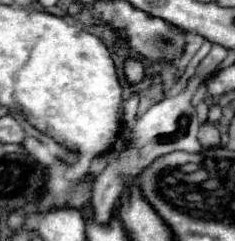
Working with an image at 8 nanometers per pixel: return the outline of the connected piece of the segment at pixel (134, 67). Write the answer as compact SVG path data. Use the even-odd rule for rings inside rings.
M126 61L126 77L132 83L138 83L144 77L144 67L138 61Z

